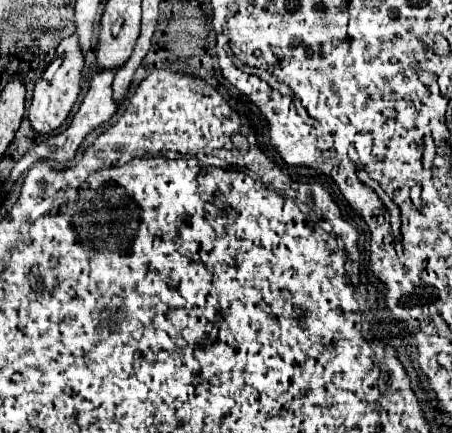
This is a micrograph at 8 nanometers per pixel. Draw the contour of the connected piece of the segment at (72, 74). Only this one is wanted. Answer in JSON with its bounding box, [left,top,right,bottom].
[29,35,85,135]

